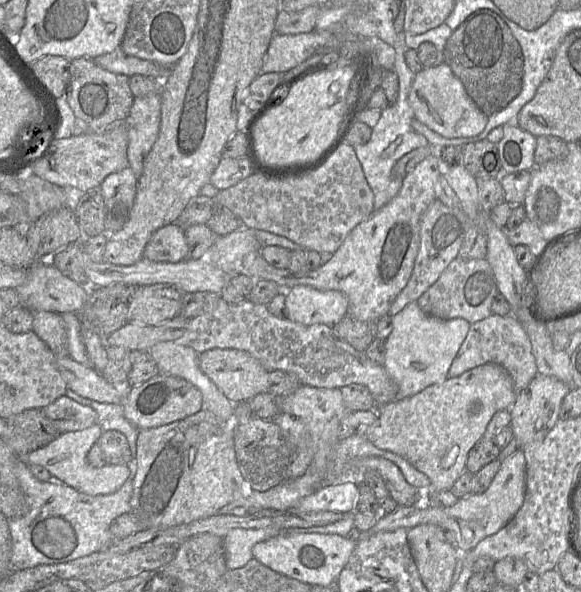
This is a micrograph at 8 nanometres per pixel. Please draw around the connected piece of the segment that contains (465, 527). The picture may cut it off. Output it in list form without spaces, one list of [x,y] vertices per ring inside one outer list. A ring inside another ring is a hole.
[[[522,450],[504,458],[490,486],[481,494],[470,493],[459,498],[450,507],[416,508],[401,507],[388,514],[382,515],[378,522],[366,532],[361,533],[361,539],[378,532],[389,532],[398,528],[411,529],[418,525],[433,524],[447,529],[454,534],[456,547],[460,552],[469,552],[488,536],[502,529],[518,512],[524,502],[526,491],[526,462]]]

